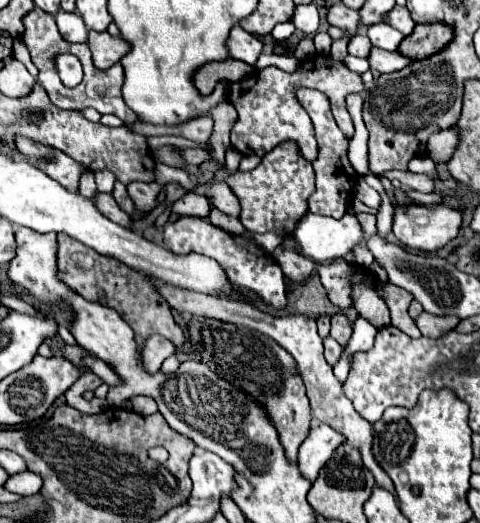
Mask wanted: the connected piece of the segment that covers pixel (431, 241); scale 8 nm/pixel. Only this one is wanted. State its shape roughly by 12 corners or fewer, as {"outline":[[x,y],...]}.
{"outline":[[445,203],[395,209],[393,233],[411,247],[437,251],[453,241],[463,215]]}

